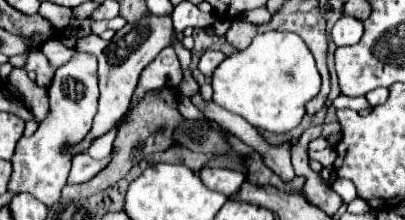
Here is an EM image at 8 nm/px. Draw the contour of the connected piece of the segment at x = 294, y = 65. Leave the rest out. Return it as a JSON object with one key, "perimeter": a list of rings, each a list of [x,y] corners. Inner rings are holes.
{"perimeter":[[[265,32],[259,34],[243,52],[225,58],[213,74],[213,102],[243,116],[255,128],[287,134],[299,126],[305,106],[321,90],[321,76],[313,54],[297,34]]]}

